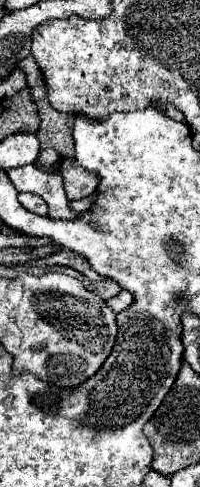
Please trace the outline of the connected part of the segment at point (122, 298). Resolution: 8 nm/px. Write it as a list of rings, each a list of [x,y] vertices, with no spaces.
[[[119,292],[115,298],[109,298],[107,300],[107,306],[111,306],[111,310],[115,310],[117,314],[119,312],[123,312],[123,310],[127,310],[127,306],[133,302],[133,296],[129,294],[129,292]]]

